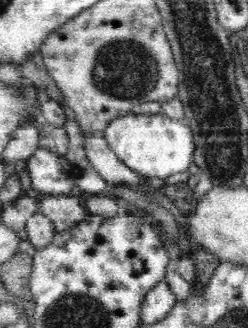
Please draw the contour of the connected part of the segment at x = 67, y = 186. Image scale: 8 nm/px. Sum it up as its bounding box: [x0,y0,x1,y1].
[24,149,77,195]

